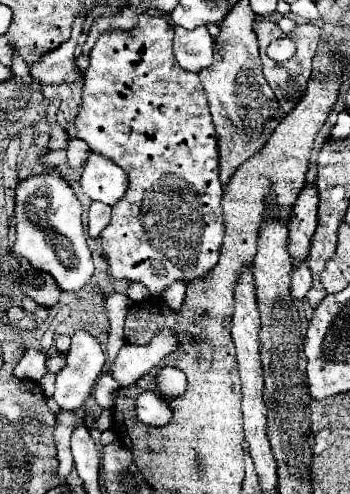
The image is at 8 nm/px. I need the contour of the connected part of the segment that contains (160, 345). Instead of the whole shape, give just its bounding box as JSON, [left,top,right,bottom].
[109,330,179,386]

